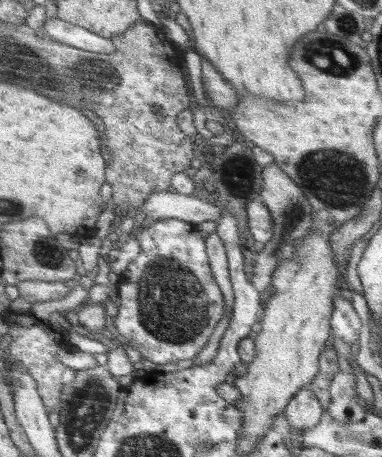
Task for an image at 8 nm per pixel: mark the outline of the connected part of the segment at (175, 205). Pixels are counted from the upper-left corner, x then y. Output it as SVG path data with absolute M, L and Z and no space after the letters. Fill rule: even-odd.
M158 192L142 203L143 211L150 220L180 219L200 225L206 220L219 221L224 206L212 205L210 201L200 200L197 196L187 196L176 192Z

